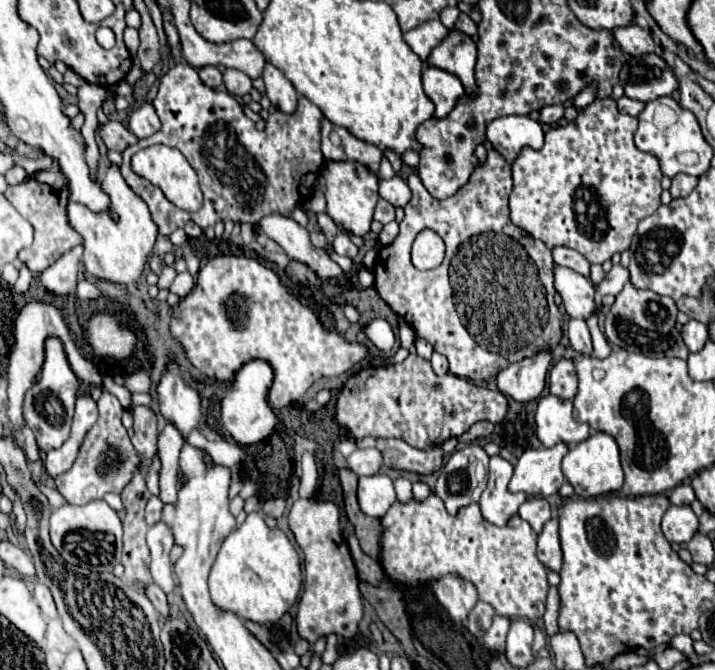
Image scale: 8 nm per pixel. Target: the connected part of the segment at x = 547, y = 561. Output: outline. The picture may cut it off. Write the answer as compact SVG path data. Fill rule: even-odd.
M551 518L541 534L539 534L539 542L537 542L537 558L549 568L559 572L561 570L561 562L563 562L563 554L561 554L561 546L559 546L559 522L557 518Z

